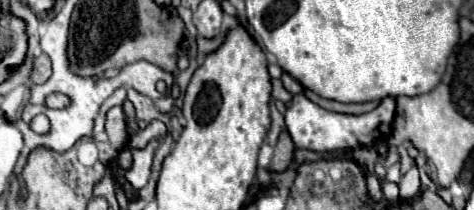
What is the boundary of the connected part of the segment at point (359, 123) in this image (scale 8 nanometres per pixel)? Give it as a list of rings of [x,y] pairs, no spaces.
[[[303,93],[295,95],[287,113],[285,125],[291,135],[291,141],[297,149],[311,151],[335,151],[335,149],[355,149],[355,147],[371,147],[379,139],[387,139],[391,135],[391,123],[395,117],[395,97],[385,97],[377,109],[363,115],[343,115],[333,113],[317,103],[309,101]]]

